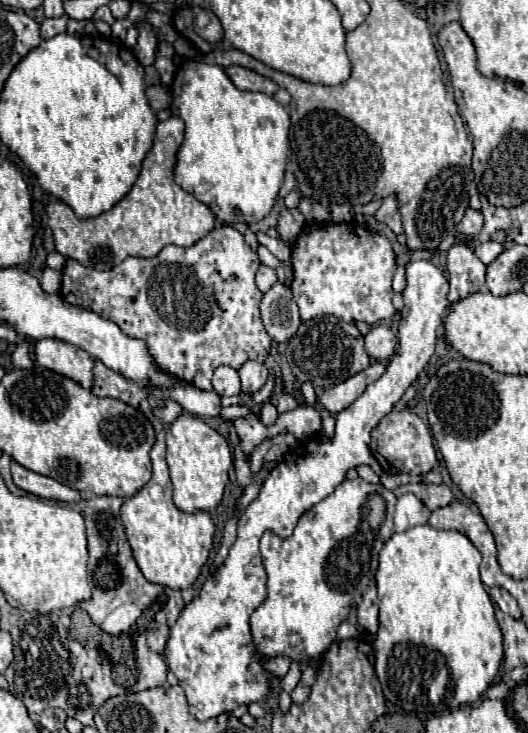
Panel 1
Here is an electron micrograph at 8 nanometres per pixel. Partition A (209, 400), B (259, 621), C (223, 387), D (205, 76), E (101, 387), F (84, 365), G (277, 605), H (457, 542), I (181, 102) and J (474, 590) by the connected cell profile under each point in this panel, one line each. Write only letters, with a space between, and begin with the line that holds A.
A
B G
C
D I
E
F
H J

